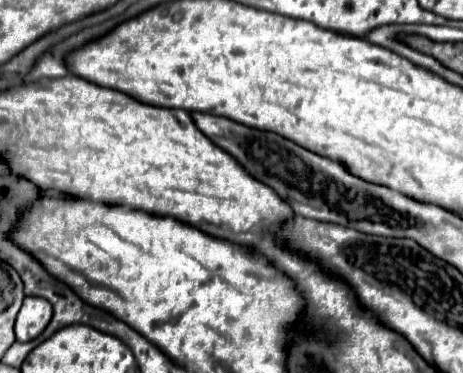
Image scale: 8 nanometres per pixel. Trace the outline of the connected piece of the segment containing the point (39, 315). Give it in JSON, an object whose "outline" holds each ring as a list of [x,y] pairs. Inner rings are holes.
{"outline":[[[28,296],[16,318],[16,340],[28,342],[44,332],[52,318],[52,306],[48,300],[38,296]]]}

